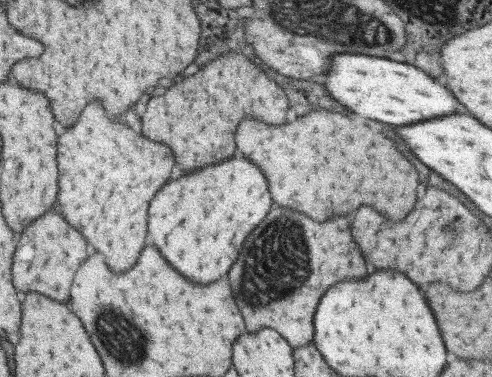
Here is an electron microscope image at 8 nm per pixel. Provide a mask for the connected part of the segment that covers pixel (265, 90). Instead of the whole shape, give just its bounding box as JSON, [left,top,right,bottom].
[142,53,288,173]

